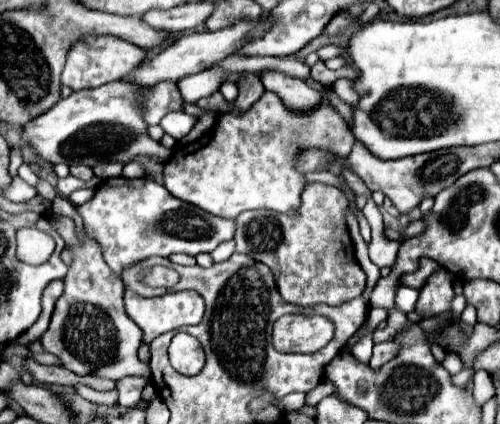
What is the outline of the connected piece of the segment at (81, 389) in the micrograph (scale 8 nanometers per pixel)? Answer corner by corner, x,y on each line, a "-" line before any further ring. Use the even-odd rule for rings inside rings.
78,384
76,390
78,390
78,394
80,394
82,398
86,398
86,400
90,400
90,402
94,402
94,404
104,404
104,406
116,406
116,404
118,404
118,394
116,394
116,390
98,392
98,390
94,390
94,388
90,388
90,386
84,386
84,384

